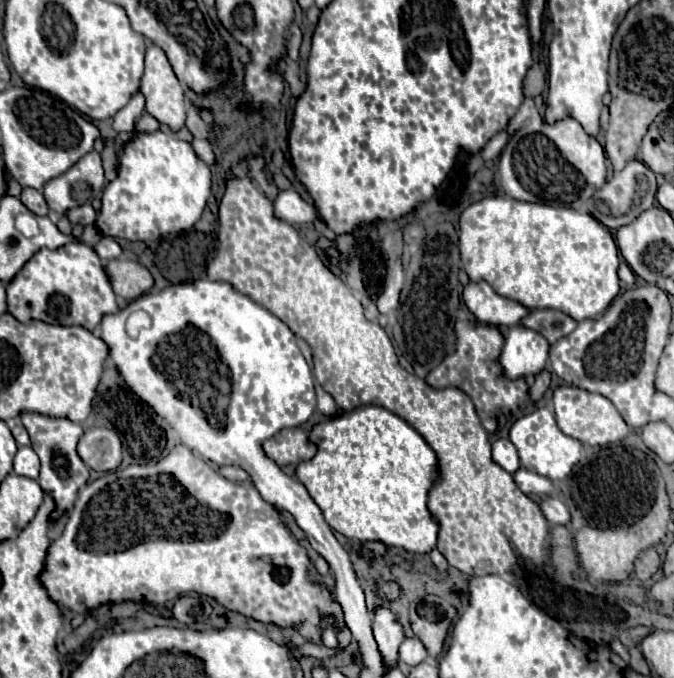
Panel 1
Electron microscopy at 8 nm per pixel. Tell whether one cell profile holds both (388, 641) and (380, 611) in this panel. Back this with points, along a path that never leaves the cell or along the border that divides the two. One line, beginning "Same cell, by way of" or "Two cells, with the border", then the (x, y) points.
Same cell, by way of (391, 639)

